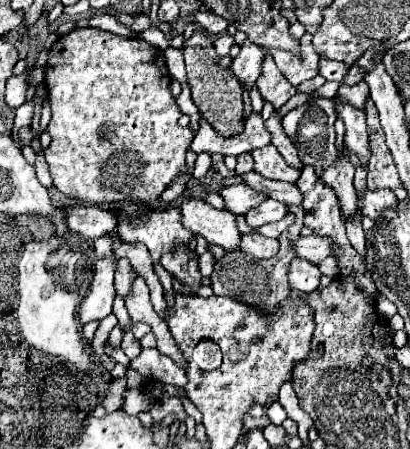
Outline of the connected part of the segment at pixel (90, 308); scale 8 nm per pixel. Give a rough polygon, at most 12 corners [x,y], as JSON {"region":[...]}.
{"region":[[118,257],[94,265],[90,293],[78,309],[82,323],[112,313],[114,265]]}

